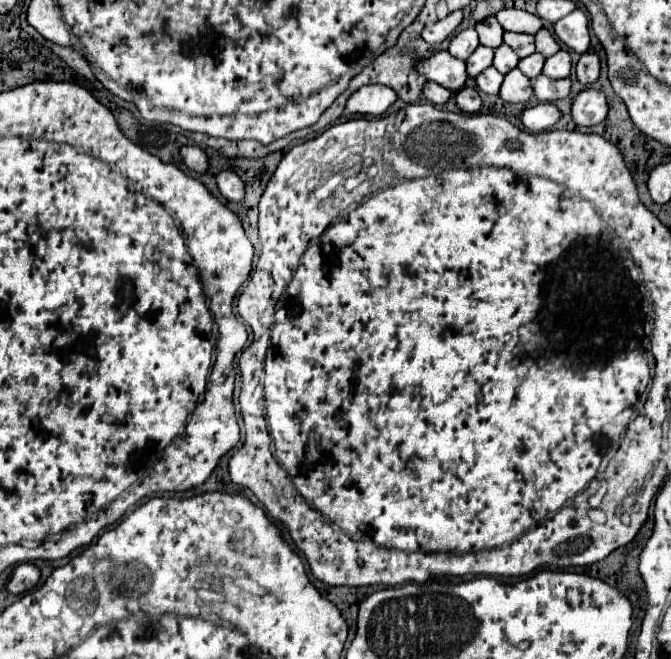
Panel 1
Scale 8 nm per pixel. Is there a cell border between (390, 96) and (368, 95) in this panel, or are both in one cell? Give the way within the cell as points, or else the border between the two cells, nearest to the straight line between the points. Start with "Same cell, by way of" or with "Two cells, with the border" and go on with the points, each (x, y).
Same cell, by way of (366, 98)

